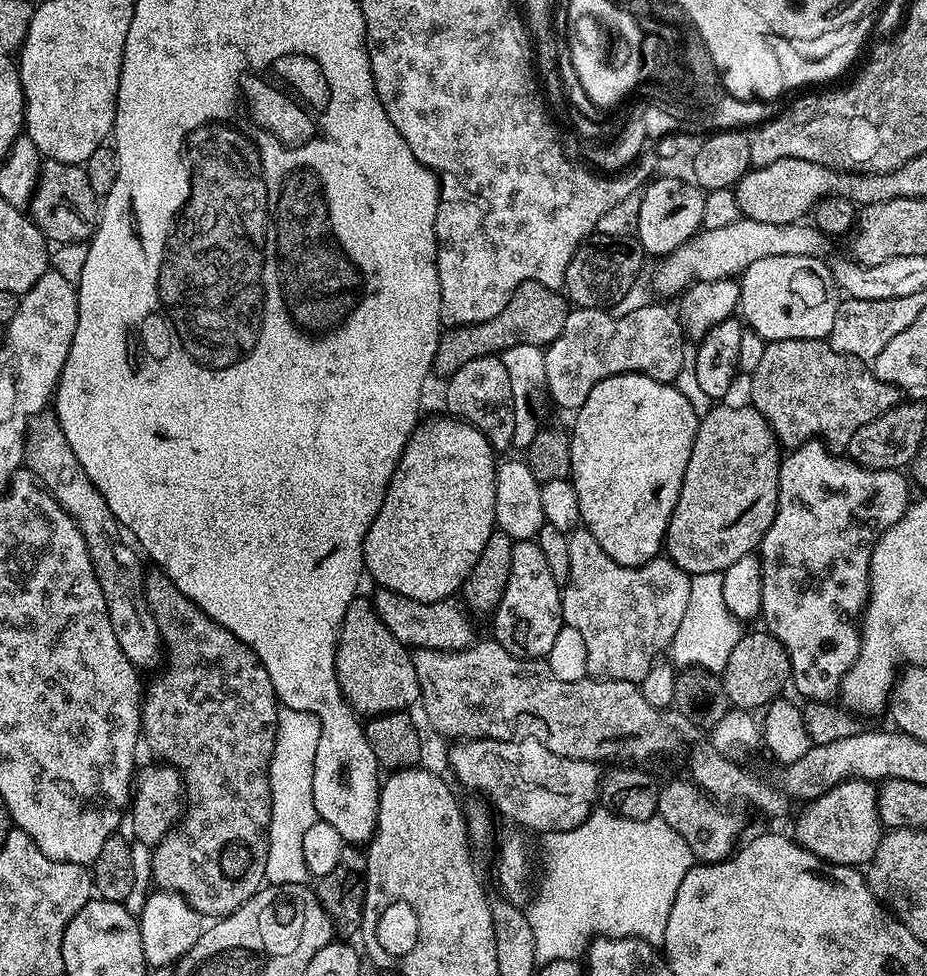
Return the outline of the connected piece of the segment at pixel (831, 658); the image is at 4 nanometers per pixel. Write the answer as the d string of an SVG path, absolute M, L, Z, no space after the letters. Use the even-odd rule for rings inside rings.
M813 438L807 440L805 444L800 444L791 449L790 454L781 459L780 485L778 486L774 522L770 522L770 530L766 530L758 549L762 574L762 598L759 615L762 617L762 621L764 620L763 627L774 638L778 638L778 642L788 655L788 662L792 672L790 675L791 687L796 687L797 694L804 696L805 701L825 702L831 701L839 693L841 678L850 670L850 666L860 653L860 629L857 617L863 613L864 606L868 602L868 567L872 557L872 545L876 543L877 538L886 529L894 526L894 522L898 522L898 518L902 518L902 514L910 503L910 497L908 497L910 480L903 471L894 468L887 468L886 470L863 468L861 464L856 464L843 455L840 455L841 457L831 456L827 450L829 451L819 439Z

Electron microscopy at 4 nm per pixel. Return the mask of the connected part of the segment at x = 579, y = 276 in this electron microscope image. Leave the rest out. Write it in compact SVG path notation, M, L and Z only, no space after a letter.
M593 234L578 246L578 250L570 258L570 266L566 266L563 291L575 307L611 309L612 305L634 286L636 280L641 279L640 267L643 266L644 260L646 260L645 250L635 235L601 236Z

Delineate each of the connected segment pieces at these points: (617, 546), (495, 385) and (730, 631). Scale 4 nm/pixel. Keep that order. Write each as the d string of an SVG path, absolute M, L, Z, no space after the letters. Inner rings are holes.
M627 372L598 382L584 405L575 409L574 416L576 421L570 427L570 479L578 494L583 527L588 528L590 534L598 538L598 546L622 566L637 568L639 564L657 559L666 544L668 523L682 490L682 478L700 425L696 407L675 383L663 384L646 374Z
M499 355L483 356L474 358L466 362L453 376L447 377L444 388L444 404L449 413L455 419L464 420L470 426L477 428L490 442L490 446L497 453L504 454L512 448L514 438L514 422L516 421L516 411L514 410L514 398L512 397L512 387L510 386L510 374L506 374L506 366Z
M721 573L698 574L690 582L690 603L686 605L686 614L674 634L670 645L670 660L677 669L705 668L707 672L723 673L730 650L738 646L742 635L741 621L727 609L722 598L723 578Z

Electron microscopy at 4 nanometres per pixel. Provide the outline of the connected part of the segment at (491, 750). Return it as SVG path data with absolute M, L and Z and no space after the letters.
M466 740L463 742L453 743L452 753L449 754L448 760L452 763L452 772L469 788L472 792L481 792L486 799L492 800L492 804L505 816L508 820L513 820L516 824L521 824L524 828L533 828L539 834L547 834L549 832L565 832L567 828L573 828L583 822L584 817L588 815L594 804L594 797L597 795L600 786L600 777L602 768L597 761L594 760L575 760L574 758L566 758L554 754L550 750L546 750L544 744L539 744L533 740Z

